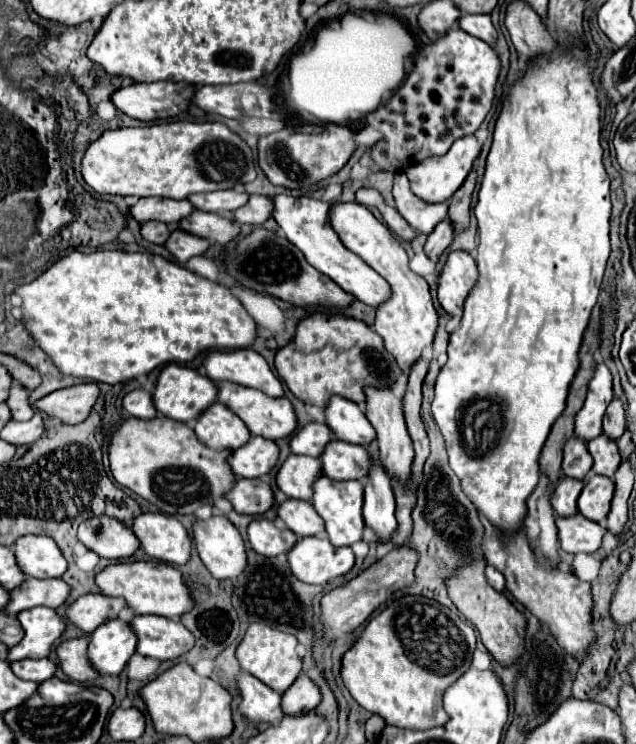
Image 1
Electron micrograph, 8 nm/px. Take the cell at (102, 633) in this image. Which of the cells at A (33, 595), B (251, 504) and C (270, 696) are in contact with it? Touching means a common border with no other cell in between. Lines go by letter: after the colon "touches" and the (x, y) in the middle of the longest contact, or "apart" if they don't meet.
A: apart
B: apart
C: apart

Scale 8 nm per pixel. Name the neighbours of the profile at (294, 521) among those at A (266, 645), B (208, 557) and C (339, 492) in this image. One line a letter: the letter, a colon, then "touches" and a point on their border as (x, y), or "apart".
A: apart
B: apart
C: touches (318, 516)

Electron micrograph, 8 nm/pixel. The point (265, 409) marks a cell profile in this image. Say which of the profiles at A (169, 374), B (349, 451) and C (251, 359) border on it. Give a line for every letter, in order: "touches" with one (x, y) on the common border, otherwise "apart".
A: touches (216, 390)
B: apart
C: touches (249, 387)

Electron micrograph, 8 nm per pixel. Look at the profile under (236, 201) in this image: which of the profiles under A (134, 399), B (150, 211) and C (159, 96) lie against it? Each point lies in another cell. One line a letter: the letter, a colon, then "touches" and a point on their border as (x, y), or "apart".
A: apart
B: touches (190, 203)
C: apart

